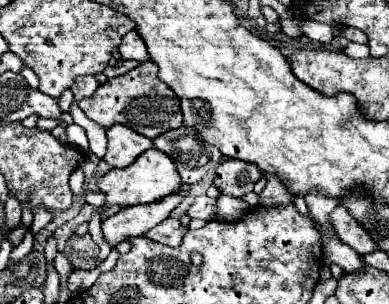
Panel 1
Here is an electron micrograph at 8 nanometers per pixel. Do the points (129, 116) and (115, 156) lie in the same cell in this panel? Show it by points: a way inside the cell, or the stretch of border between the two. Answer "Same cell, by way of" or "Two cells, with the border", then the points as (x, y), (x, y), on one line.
Two cells, with the border (106, 129), (120, 123), (153, 139)

